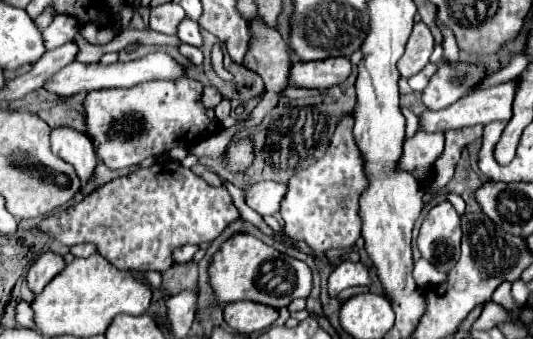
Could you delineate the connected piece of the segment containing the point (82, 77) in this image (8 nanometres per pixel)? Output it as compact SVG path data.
M154 52L148 54L140 60L134 62L126 62L126 64L110 64L110 66L100 66L100 64L68 64L66 68L58 70L54 76L50 76L50 80L44 84L46 92L56 94L56 96L74 96L78 92L90 92L90 90L102 90L102 88L130 88L136 86L140 82L146 80L174 80L182 76L182 66L178 62L174 62L168 54L164 52Z

